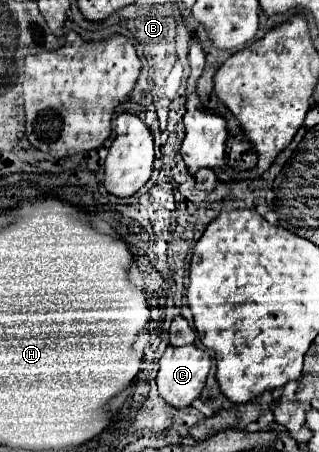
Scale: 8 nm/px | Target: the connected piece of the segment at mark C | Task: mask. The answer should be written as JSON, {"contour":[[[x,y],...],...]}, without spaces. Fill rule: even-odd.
{"contour":[[[196,345],[168,347],[164,351],[164,355],[160,357],[160,369],[158,369],[158,377],[156,377],[158,395],[176,409],[188,407],[194,399],[200,397],[204,383],[206,383],[206,375],[210,371],[210,365],[212,365],[210,355],[202,349],[198,349]]]}

